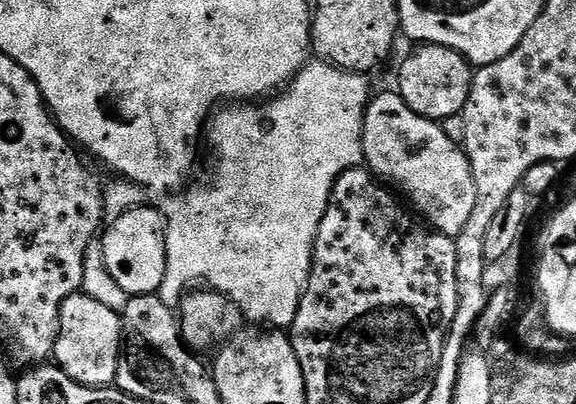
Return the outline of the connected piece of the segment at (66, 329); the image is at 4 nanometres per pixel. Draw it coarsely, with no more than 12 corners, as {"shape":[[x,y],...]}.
{"shape":[[62,302],[54,360],[84,388],[115,385],[121,313]]}

